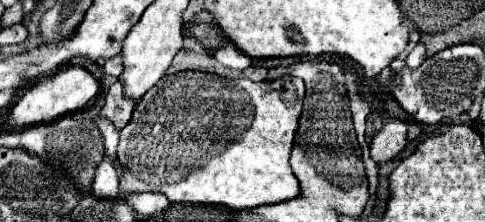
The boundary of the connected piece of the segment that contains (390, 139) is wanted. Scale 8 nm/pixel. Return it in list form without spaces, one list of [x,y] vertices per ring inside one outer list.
[[[393,115],[385,117],[381,131],[373,137],[371,147],[369,147],[373,161],[383,163],[383,161],[393,159],[397,153],[401,153],[407,145],[405,135],[407,135],[407,125],[401,119]]]

